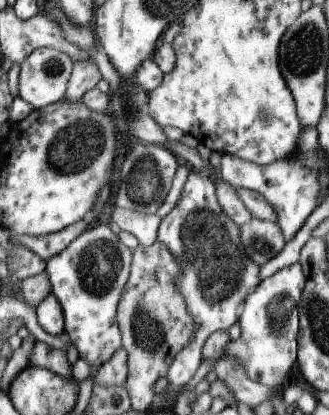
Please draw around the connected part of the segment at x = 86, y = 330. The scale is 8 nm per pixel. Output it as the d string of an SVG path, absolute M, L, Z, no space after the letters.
M99 225L78 236L63 252L46 262L51 294L63 311L65 334L76 347L79 358L99 368L123 347L117 322L117 307L129 275L133 252L108 225Z

